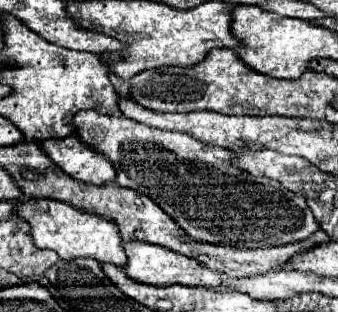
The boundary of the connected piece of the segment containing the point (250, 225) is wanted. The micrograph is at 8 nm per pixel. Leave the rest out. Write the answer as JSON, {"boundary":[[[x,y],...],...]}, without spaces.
{"boundary":[[[80,110],[72,122],[76,136],[112,162],[118,186],[152,198],[192,240],[266,248],[306,240],[318,230],[304,196],[280,188],[270,178],[254,178],[234,168],[230,160],[214,158],[210,148],[190,148],[190,134],[142,126],[126,116],[106,116],[96,110]]]}

